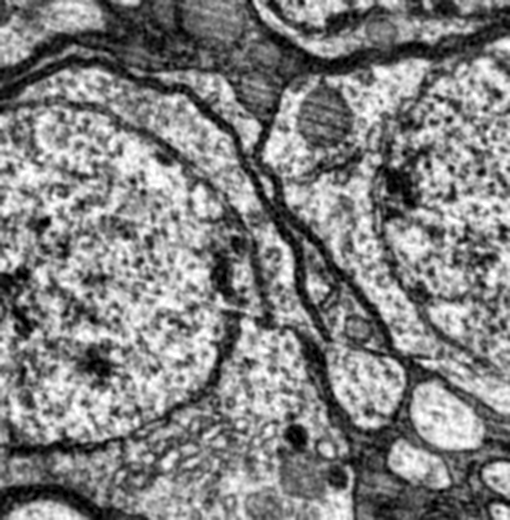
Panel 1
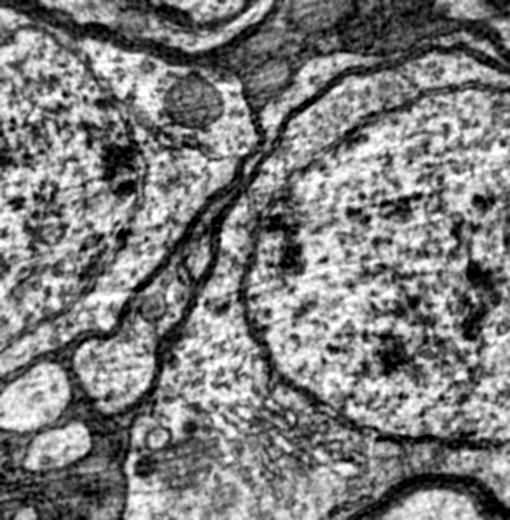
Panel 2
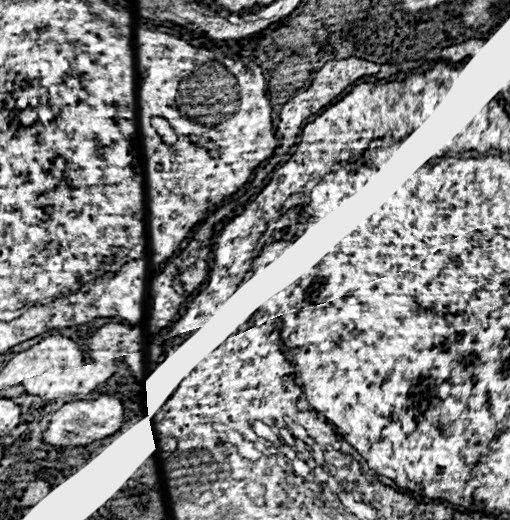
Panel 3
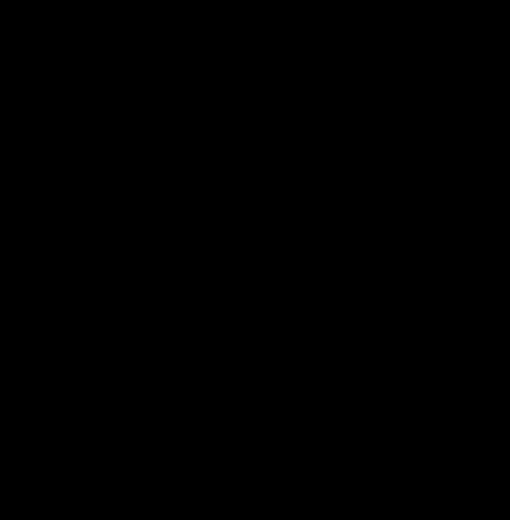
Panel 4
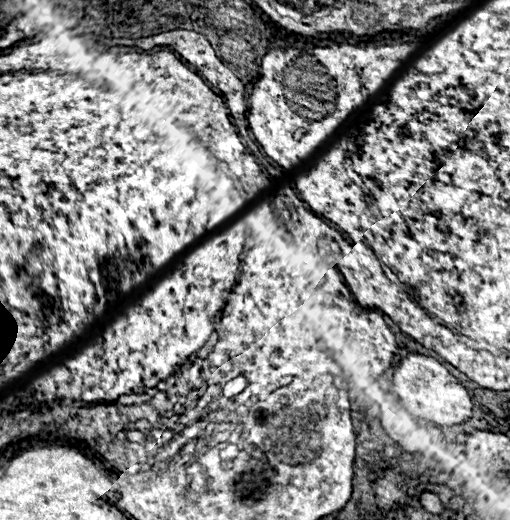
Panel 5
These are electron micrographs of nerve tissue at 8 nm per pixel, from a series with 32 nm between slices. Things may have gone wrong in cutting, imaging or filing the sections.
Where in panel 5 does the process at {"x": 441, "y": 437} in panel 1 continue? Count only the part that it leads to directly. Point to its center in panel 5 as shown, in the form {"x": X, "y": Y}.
{"x": 425, "y": 385}

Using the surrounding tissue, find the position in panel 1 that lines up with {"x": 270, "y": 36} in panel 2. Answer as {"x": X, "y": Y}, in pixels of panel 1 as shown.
{"x": 258, "y": 46}

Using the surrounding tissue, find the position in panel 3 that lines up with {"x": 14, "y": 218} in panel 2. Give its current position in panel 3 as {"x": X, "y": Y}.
{"x": 22, "y": 194}

